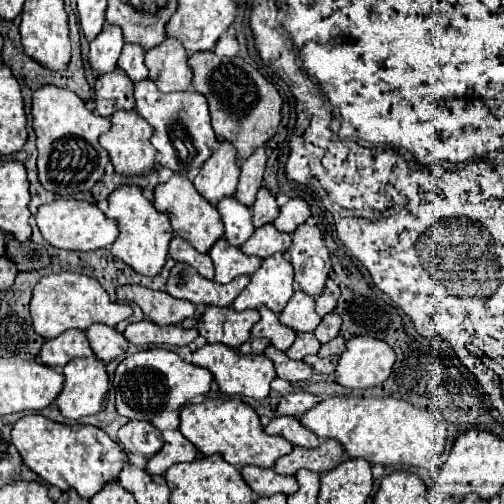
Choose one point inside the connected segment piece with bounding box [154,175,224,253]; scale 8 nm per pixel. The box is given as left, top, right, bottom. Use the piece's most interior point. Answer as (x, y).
(192, 218)

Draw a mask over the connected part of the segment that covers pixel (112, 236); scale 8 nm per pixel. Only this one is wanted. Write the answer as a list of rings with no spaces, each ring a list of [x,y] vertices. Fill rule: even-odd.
[[[58,199],[50,205],[42,205],[36,215],[36,225],[42,233],[42,237],[58,249],[68,251],[96,251],[112,245],[118,237],[116,223],[108,219],[96,205],[76,199]]]

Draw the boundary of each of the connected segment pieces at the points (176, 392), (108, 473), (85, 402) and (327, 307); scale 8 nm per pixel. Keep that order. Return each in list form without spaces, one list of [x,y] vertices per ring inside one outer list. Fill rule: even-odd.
[[[146,349],[134,355],[128,355],[114,373],[114,393],[116,393],[116,411],[126,419],[152,421],[162,411],[172,411],[184,407],[190,399],[206,395],[212,385],[212,373],[200,369],[192,363],[182,361],[180,355],[168,349]]]
[[[26,415],[22,417],[14,429],[12,429],[12,443],[16,445],[22,461],[36,473],[40,475],[48,485],[58,487],[60,491],[68,491],[68,489],[76,489],[76,493],[82,499],[92,499],[98,491],[102,491],[108,483],[116,481],[120,477],[120,471],[126,467],[128,463],[128,455],[120,449],[120,445],[116,441],[112,441],[102,429],[98,427],[90,427],[90,425],[60,425],[54,423],[42,415]]]
[[[92,357],[70,361],[64,367],[64,393],[56,399],[60,413],[66,419],[78,421],[106,409],[108,375],[106,365]]]
[[[328,279],[328,285],[326,285],[326,293],[322,293],[320,297],[316,297],[316,313],[320,317],[332,313],[336,309],[336,303],[338,303],[338,297],[340,297],[340,287]]]

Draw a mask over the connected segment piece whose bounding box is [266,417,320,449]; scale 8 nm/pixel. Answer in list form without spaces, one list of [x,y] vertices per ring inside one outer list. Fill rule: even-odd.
[[[274,417],[268,423],[266,433],[280,435],[280,437],[288,439],[294,447],[316,449],[320,445],[320,439],[310,429],[304,429],[304,425],[300,425],[300,421],[296,417]]]

